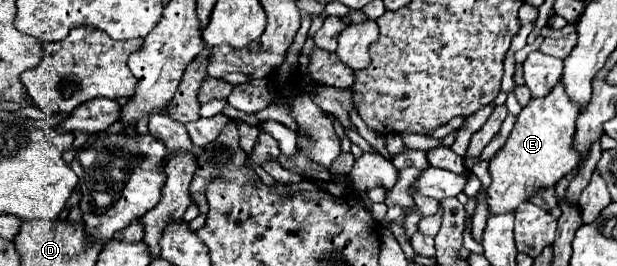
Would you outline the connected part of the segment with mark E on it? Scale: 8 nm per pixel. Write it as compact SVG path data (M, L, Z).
M556 85L544 99L532 99L522 109L508 141L490 161L492 183L486 191L488 215L514 213L520 203L530 201L530 197L542 189L554 187L564 175L578 167L578 153L572 149L578 113L578 107L566 97L562 85Z

